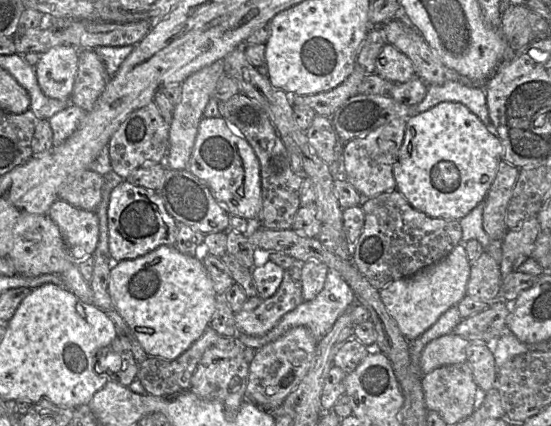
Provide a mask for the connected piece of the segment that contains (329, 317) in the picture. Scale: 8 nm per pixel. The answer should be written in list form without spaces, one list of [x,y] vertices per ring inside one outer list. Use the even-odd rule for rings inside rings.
[[[328,270],[324,287],[321,292],[310,301],[303,301],[292,311],[286,313],[277,324],[266,334],[259,337],[237,332],[238,340],[245,346],[258,350],[266,344],[278,339],[290,329],[304,326],[310,330],[317,340],[321,340],[332,328],[337,318],[349,310],[356,302],[355,294],[345,280],[335,271]]]

